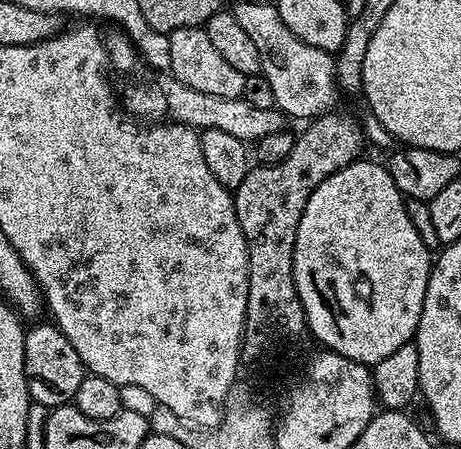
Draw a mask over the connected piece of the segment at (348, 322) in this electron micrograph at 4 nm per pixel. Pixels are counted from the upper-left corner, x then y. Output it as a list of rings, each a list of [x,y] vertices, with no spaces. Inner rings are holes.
[[[364,161],[351,162],[346,168],[334,172],[334,176],[322,180],[322,184],[318,184],[318,188],[314,188],[310,200],[306,200],[302,220],[296,229],[292,271],[294,272],[296,291],[302,300],[302,308],[308,321],[308,330],[321,342],[319,345],[331,350],[334,354],[341,354],[355,362],[375,364],[378,360],[386,360],[386,356],[390,356],[390,352],[402,348],[402,344],[415,339],[418,320],[422,316],[422,304],[426,300],[426,284],[432,271],[434,258],[433,255],[428,255],[431,254],[430,247],[422,240],[422,236],[418,236],[418,228],[414,228],[414,224],[410,224],[406,199],[400,193],[398,184],[394,184],[387,165],[380,163],[379,166],[376,162]]]

